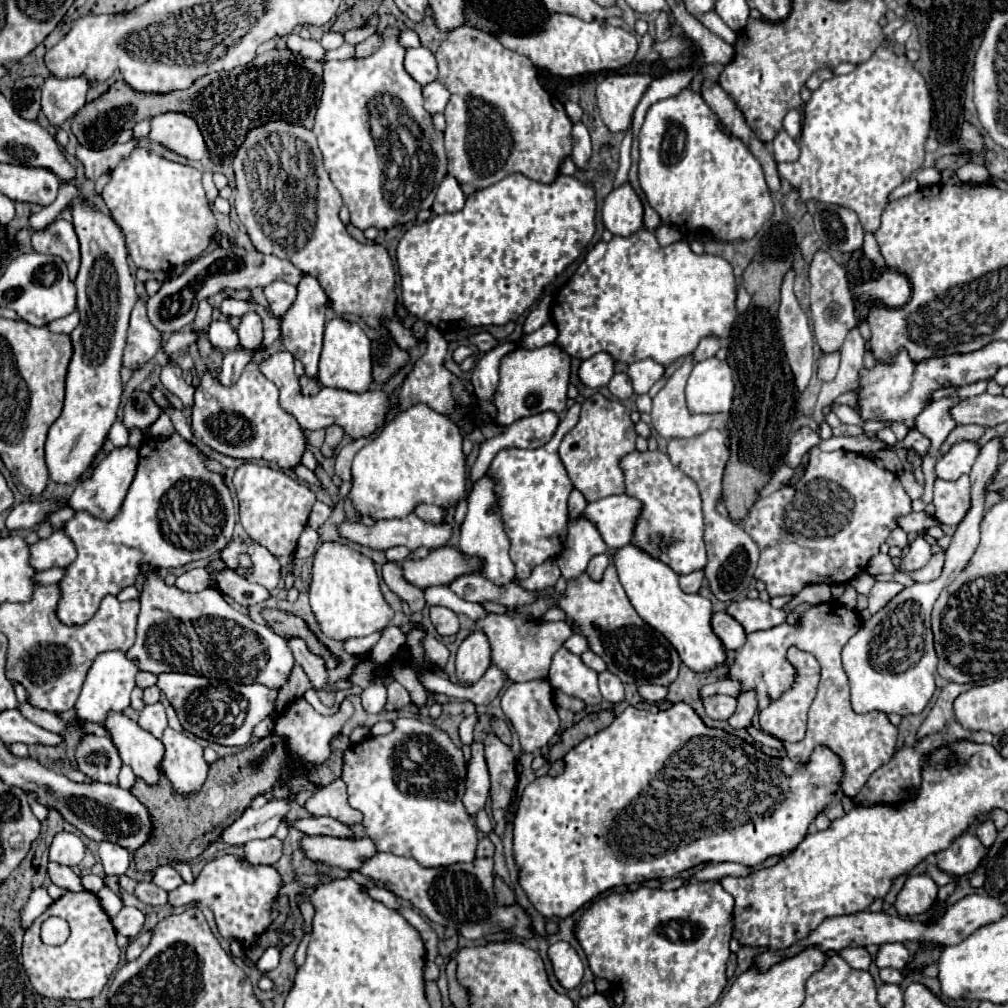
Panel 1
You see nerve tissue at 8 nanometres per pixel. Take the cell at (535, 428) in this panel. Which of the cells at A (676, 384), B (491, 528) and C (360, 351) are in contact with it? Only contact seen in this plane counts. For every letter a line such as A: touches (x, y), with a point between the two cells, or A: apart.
A: apart
B: touches (479, 476)
C: apart

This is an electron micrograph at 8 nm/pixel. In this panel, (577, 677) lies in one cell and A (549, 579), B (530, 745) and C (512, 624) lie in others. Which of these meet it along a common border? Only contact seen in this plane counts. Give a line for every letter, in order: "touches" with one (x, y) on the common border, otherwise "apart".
A: apart
B: touches (549, 683)
C: touches (551, 662)

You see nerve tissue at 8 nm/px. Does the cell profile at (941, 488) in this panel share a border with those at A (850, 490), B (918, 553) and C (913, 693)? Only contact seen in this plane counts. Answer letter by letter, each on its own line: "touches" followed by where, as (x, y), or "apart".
A: apart
B: apart
C: touches (971, 500)

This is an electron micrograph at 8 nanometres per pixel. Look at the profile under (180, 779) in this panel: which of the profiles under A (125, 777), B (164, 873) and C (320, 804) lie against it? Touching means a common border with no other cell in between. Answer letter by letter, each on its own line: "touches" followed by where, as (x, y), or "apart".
A: apart
B: apart
C: apart

